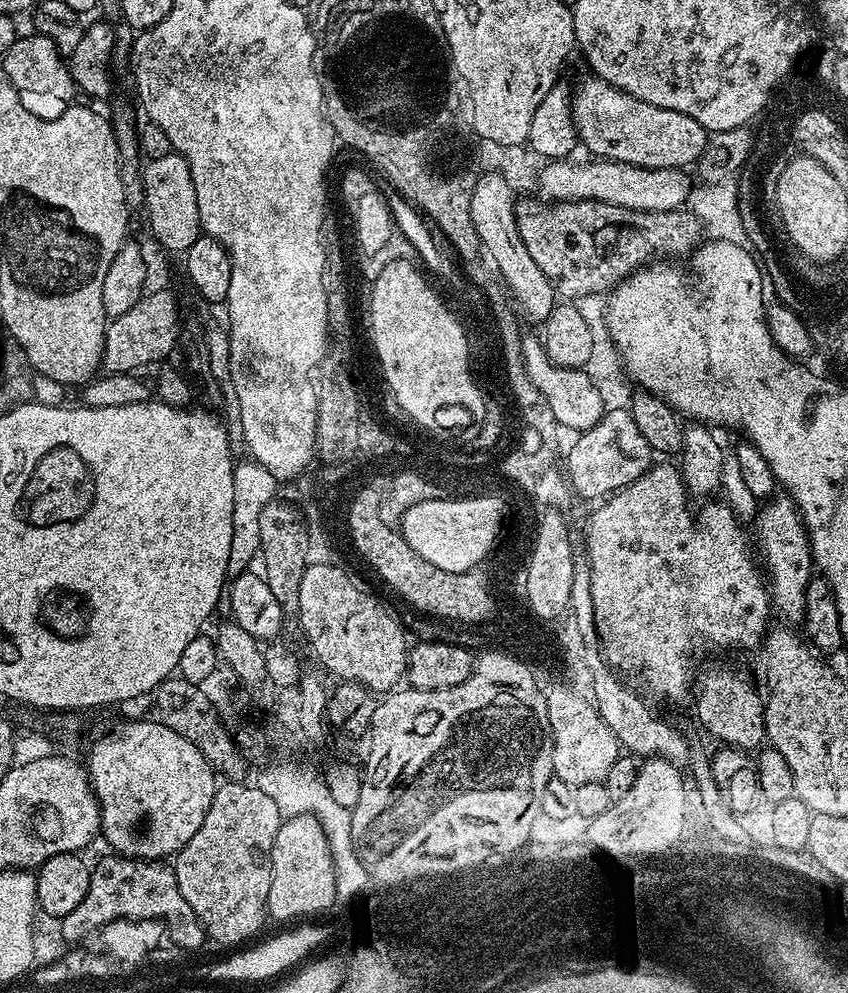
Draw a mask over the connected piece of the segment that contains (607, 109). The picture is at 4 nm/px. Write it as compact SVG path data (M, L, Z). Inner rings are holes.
M585 76L585 80L574 88L572 121L576 123L579 143L583 147L585 144L593 157L639 168L687 169L699 161L710 133L694 122L694 118L678 114L678 110L650 106L596 76Z

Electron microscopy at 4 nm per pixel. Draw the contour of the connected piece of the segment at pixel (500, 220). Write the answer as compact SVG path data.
M487 171L479 177L474 186L473 198L470 203L470 217L473 219L474 230L477 231L480 239L483 255L485 257L492 256L501 278L504 279L503 287L506 289L507 295L509 297L512 295L520 303L519 315L536 326L543 325L550 310L556 307L558 297L552 288L552 283L546 278L546 274L542 274L542 270L538 270L538 262L534 262L534 258L530 258L530 250L526 246L526 242L522 242L516 222L514 189L511 184L508 184L506 178L496 172Z

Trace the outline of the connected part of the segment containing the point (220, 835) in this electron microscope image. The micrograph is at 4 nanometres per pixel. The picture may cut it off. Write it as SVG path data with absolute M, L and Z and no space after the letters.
M224 782L217 787L214 802L210 802L210 810L206 810L206 818L202 818L202 826L198 826L194 838L176 853L174 867L178 890L182 890L182 898L190 902L190 910L199 918L209 941L240 946L261 935L260 927L266 921L268 910L272 847L281 823L277 805L260 788L248 782Z

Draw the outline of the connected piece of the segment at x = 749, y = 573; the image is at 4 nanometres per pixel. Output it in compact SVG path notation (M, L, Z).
M656 462L636 481L630 482L625 488L613 492L603 502L597 503L595 505L597 508L588 516L588 526L584 534L584 544L588 547L589 597L587 596L587 599L592 606L592 622L596 625L595 639L598 641L600 654L603 656L605 664L619 673L621 677L633 676L634 679L641 680L645 688L643 691L653 701L676 700L679 696L686 695L687 692L689 695L690 685L694 680L692 659L696 656L696 648L752 648L755 644L757 647L770 628L770 623L768 624L768 588L764 585L764 580L760 577L755 562L752 561L748 540L744 537L739 522L736 521L739 520L737 513L733 512L727 504L717 502L717 504L706 505L697 514L695 520L691 510L688 509L688 501L690 501L690 495L684 486L681 469L675 463L672 465Z

